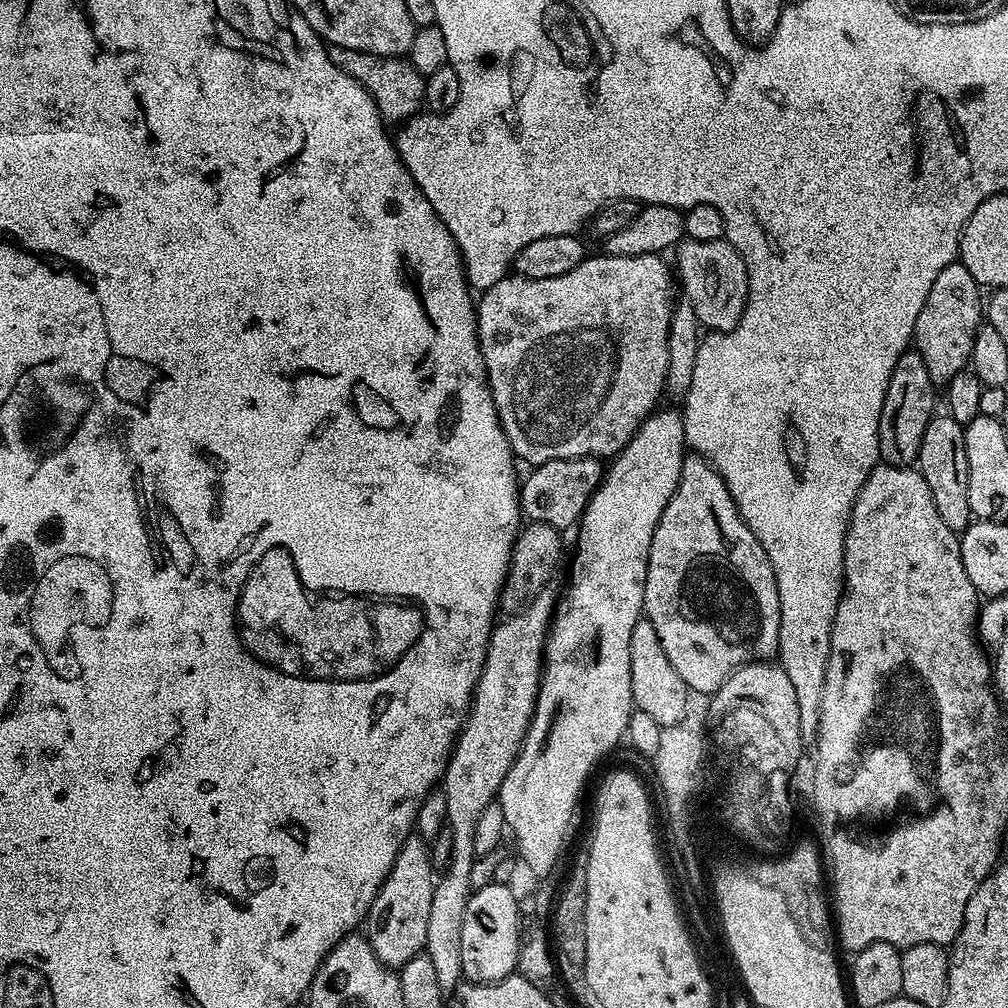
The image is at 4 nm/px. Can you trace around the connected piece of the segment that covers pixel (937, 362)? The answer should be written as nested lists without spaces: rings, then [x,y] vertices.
[[[959,262],[946,266],[946,270],[934,278],[934,286],[930,286],[926,302],[922,302],[922,314],[918,314],[914,337],[915,351],[926,362],[926,370],[930,370],[933,382],[950,381],[956,372],[965,371],[972,354],[972,340],[982,323],[980,292],[981,285]]]

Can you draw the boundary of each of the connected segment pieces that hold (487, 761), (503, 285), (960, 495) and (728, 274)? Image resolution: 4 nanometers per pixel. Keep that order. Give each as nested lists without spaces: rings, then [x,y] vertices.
[[[548,590],[538,593],[525,608],[493,627],[482,674],[472,694],[472,707],[464,717],[464,727],[460,729],[452,746],[448,768],[442,777],[448,811],[446,825],[453,831],[453,852],[447,867],[435,881],[425,942],[426,955],[434,962],[439,985],[446,990],[455,989],[464,974],[462,917],[466,915],[466,902],[474,891],[471,882],[471,870],[477,860],[474,829],[482,810],[486,810],[486,806],[490,806],[499,797],[502,782],[520,753],[524,735],[532,721],[532,711],[536,709],[544,641],[548,639],[554,619],[554,599],[552,600],[550,593]]]
[[[650,253],[634,257],[609,256],[607,254],[601,254],[601,256],[589,255],[578,266],[574,266],[574,270],[566,270],[566,274],[558,274],[558,278],[538,278],[537,280],[531,280],[525,276],[517,276],[515,274],[503,276],[501,280],[494,282],[494,286],[490,286],[479,297],[478,303],[475,305],[476,333],[480,339],[480,349],[482,350],[482,358],[486,366],[488,388],[494,398],[494,406],[500,419],[500,425],[504,428],[508,444],[512,447],[512,455],[517,461],[525,460],[528,466],[535,466],[537,464],[545,464],[551,460],[557,460],[558,458],[566,458],[569,460],[570,458],[578,458],[579,456],[595,456],[597,458],[605,458],[604,456],[608,456],[607,458],[615,457],[631,442],[633,434],[640,429],[641,424],[643,424],[653,412],[657,411],[659,404],[656,403],[660,400],[660,391],[662,393],[665,391],[668,378],[668,351],[666,350],[666,342],[668,341],[670,318],[672,317],[674,307],[674,295],[672,296],[672,284],[674,288],[674,280],[673,277],[672,280],[668,277],[668,268],[664,265],[663,259],[665,259],[663,255]]]
[[[936,414],[926,426],[926,434],[922,434],[922,446],[918,457],[918,471],[930,486],[930,494],[934,498],[934,506],[938,506],[938,515],[942,522],[950,526],[957,534],[966,531],[974,517],[970,510],[970,497],[966,494],[966,442],[964,441],[964,425],[947,414]]]
[[[684,238],[676,244],[676,268],[680,271],[678,284],[684,287],[683,299],[694,306],[694,314],[705,329],[712,332],[732,332],[740,324],[748,301],[748,275],[744,259],[727,240],[698,242]]]

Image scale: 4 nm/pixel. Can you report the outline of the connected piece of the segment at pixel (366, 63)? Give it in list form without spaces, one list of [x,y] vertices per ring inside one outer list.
[[[331,46],[332,61],[350,78],[358,81],[376,103],[385,121],[403,122],[425,107],[425,76],[406,59],[398,56],[375,56],[362,50],[346,50],[346,46]]]

